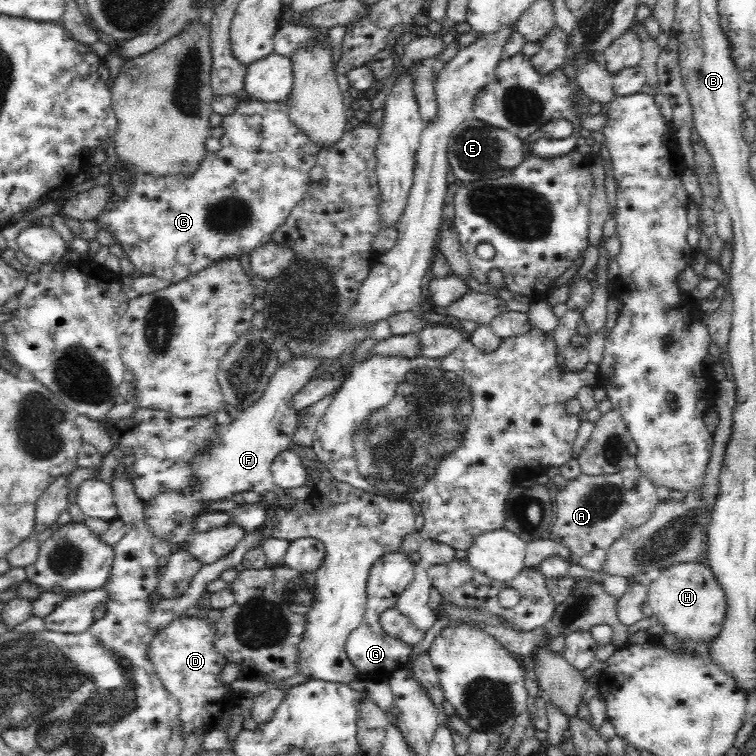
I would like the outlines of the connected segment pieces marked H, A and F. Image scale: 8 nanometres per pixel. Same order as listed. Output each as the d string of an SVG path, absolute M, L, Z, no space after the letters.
M693 561L676 563L659 570L656 580L649 583L647 604L679 641L712 641L718 636L726 616L726 595L710 566Z
M640 467L600 476L582 473L578 479L568 481L566 486L558 486L559 492L554 502L558 520L548 531L549 538L558 545L566 546L578 559L595 548L606 550L622 531L650 518L659 502L656 487Z
M294 355L287 365L278 366L260 402L248 406L231 425L219 424L216 444L206 454L192 460L192 469L197 478L192 490L156 496L145 508L147 524L153 529L156 541L165 538L170 543L181 543L190 539L194 520L200 514L208 513L204 506L210 500L229 500L230 496L247 491L263 494L280 490L269 468L274 457L289 448L296 431L299 413L289 408L289 400L301 386L310 382L309 374L320 361Z

